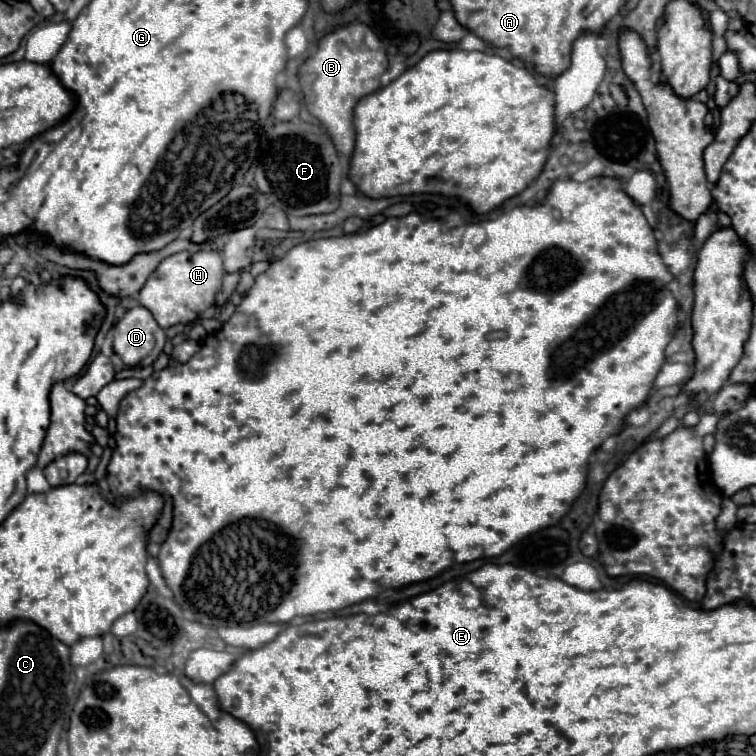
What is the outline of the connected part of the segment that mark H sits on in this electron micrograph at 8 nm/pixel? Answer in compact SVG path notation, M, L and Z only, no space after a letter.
M213 250L199 252L177 252L159 262L159 266L149 276L147 284L139 292L139 302L151 310L153 318L161 328L171 328L175 324L193 322L203 310L215 304L215 296L223 282L223 256Z

